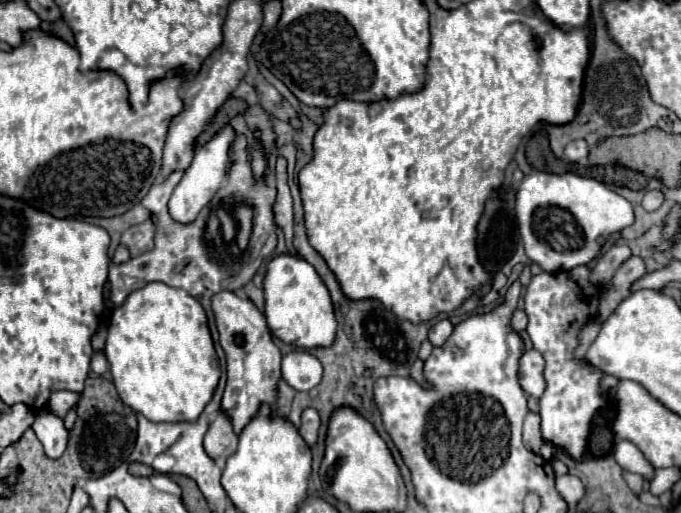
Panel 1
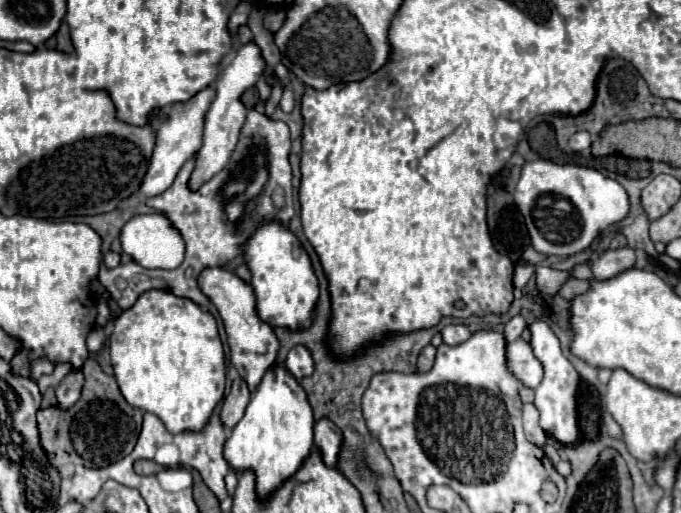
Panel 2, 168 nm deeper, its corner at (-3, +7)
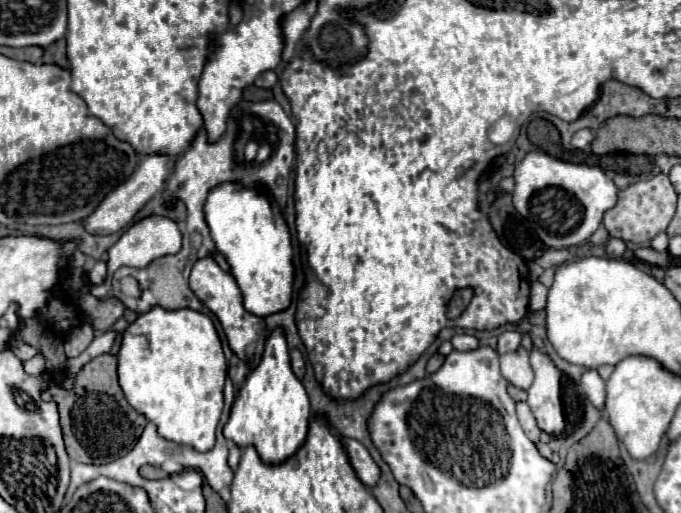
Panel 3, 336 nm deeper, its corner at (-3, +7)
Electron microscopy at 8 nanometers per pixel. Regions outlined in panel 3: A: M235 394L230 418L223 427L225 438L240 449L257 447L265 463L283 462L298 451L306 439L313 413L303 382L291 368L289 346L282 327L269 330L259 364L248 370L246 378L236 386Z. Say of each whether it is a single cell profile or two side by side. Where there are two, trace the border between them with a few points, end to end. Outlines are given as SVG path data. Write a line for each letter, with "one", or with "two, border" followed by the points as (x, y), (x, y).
A: one

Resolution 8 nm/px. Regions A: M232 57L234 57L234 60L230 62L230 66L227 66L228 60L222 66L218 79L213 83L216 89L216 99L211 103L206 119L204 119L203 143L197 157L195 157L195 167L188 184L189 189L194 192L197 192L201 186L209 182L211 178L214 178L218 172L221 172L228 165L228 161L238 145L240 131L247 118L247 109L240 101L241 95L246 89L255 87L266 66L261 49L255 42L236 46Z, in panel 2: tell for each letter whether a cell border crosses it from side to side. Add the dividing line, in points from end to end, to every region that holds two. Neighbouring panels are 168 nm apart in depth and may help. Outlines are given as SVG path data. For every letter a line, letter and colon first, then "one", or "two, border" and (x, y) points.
A: one

